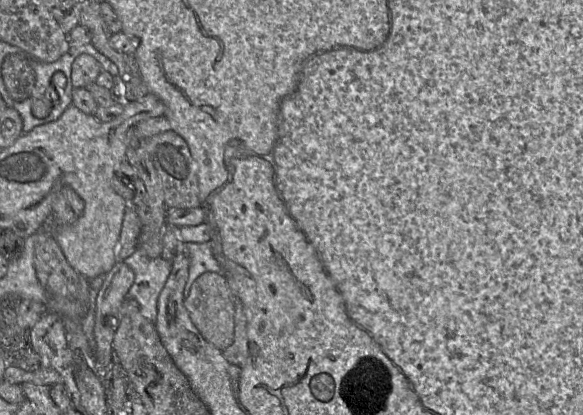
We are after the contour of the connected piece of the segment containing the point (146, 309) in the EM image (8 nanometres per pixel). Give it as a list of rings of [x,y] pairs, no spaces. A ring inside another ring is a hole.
[[[141,249],[124,260],[134,272],[134,282],[127,298],[137,301],[141,314],[156,323],[158,297],[170,275],[172,262],[164,258],[150,258]]]

